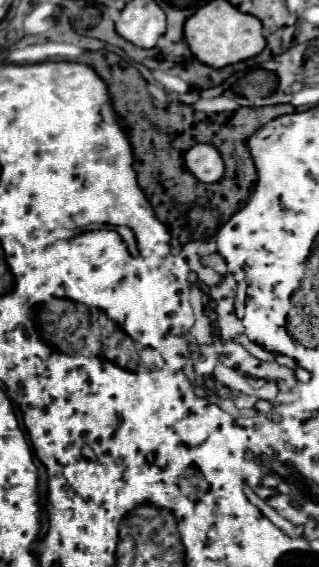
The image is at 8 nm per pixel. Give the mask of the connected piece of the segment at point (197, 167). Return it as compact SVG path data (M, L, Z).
M195 144L187 152L187 168L201 182L215 182L223 176L221 154L211 144Z

